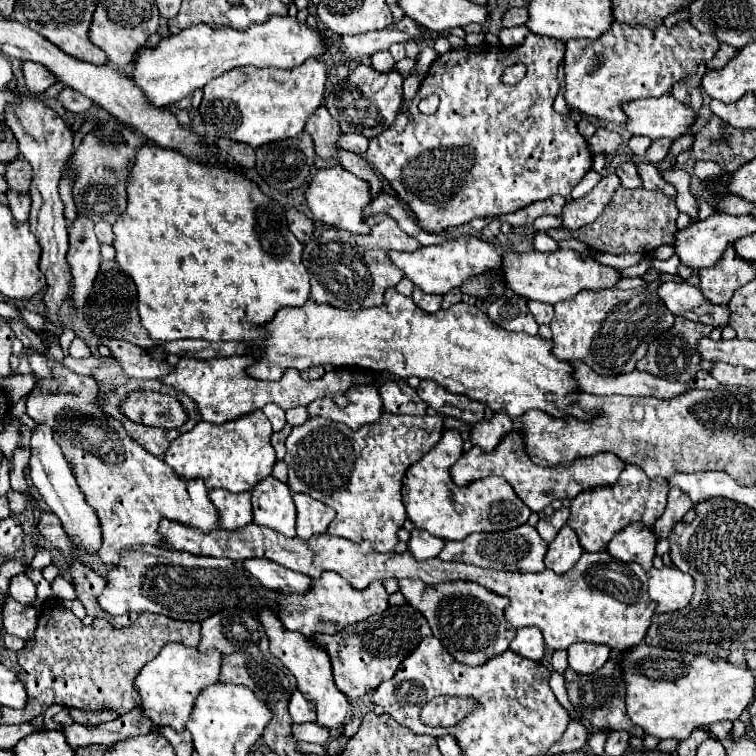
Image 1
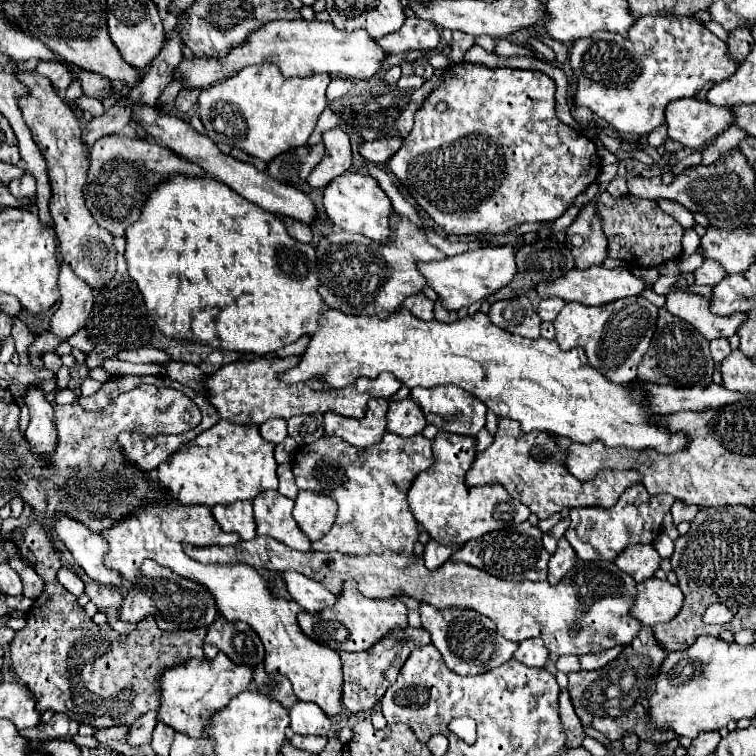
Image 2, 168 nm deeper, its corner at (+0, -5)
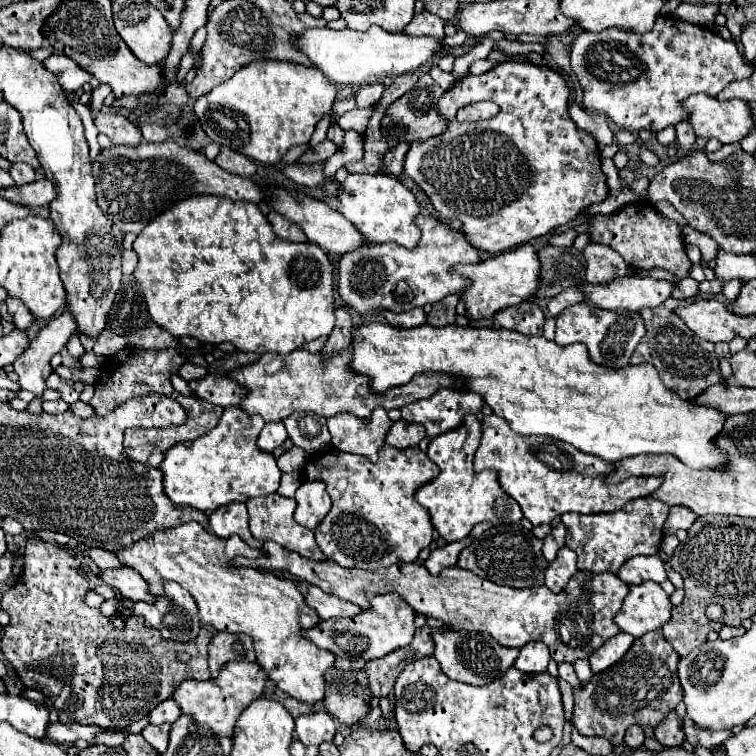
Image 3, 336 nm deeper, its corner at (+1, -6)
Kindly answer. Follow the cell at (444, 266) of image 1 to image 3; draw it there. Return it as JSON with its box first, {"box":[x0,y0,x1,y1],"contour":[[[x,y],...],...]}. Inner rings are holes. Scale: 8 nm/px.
{"box":[456,244,540,320],"contour":[[[522,244],[510,252],[492,256],[484,262],[478,264],[468,264],[468,266],[456,266],[456,272],[470,278],[472,286],[464,290],[462,298],[466,300],[466,312],[470,318],[480,320],[480,318],[492,318],[500,310],[508,306],[518,306],[524,300],[532,298],[536,290],[540,288],[540,260],[538,252],[532,244]]]}

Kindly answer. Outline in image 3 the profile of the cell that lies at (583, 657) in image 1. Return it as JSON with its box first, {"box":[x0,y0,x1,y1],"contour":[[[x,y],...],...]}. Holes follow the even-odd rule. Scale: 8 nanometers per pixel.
{"box":[588,632,636,674],"contour":[[[620,632],[614,638],[610,638],[608,642],[604,642],[604,646],[600,646],[600,650],[596,650],[596,654],[590,654],[590,658],[588,658],[592,672],[596,674],[596,672],[602,672],[608,666],[616,664],[628,652],[628,648],[634,644],[634,640],[636,640],[634,636]]]}

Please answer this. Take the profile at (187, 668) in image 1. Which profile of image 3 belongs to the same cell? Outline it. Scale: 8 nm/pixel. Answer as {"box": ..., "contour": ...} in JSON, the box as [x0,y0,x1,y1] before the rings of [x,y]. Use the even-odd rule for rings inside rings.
{"box":[172,662,268,738],"contour":[[[228,662],[218,678],[198,682],[198,680],[186,680],[182,682],[176,692],[172,694],[178,702],[182,714],[190,714],[198,724],[206,724],[212,728],[218,736],[232,738],[236,718],[258,698],[262,698],[264,686],[266,686],[268,674],[256,666],[256,662]]]}

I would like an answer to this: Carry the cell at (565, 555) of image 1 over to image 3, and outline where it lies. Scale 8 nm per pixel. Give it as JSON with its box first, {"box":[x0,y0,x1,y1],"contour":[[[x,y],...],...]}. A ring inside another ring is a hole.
{"box":[544,546,576,592],"contour":[[[564,546],[558,552],[556,560],[546,568],[544,586],[548,586],[552,592],[562,592],[574,574],[576,574],[576,552]]]}

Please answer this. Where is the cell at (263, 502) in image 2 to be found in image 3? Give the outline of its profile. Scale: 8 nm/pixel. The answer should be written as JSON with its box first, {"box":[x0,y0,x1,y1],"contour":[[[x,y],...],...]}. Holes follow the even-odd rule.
{"box":[246,494,326,560],"contour":[[[268,494],[268,496],[258,496],[258,498],[250,498],[246,502],[248,506],[248,514],[250,514],[250,532],[256,540],[262,542],[278,542],[280,546],[284,546],[286,550],[298,552],[304,558],[310,560],[326,560],[326,556],[322,554],[322,550],[316,546],[314,540],[314,532],[308,530],[306,526],[300,526],[294,520],[294,508],[296,508],[296,500],[294,498],[284,498],[280,494]]]}

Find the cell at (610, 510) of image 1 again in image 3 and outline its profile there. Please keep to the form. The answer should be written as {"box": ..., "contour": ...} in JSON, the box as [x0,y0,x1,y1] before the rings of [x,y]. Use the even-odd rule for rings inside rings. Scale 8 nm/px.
{"box":[562,498,670,574],"contour":[[[636,498],[628,502],[628,506],[608,512],[608,514],[592,514],[582,516],[576,512],[568,512],[562,516],[562,524],[568,528],[566,546],[578,554],[578,570],[588,572],[612,572],[616,574],[618,568],[632,556],[638,554],[658,554],[662,542],[662,526],[668,518],[670,506],[648,498]]]}

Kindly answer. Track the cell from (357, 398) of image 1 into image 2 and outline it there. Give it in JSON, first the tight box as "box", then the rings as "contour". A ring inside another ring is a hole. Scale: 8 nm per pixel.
{"box":[325,399,389,447],"contour":[[[371,399],[367,413],[363,419],[349,419],[343,415],[337,415],[333,411],[325,413],[325,433],[341,437],[343,441],[355,445],[355,447],[371,447],[381,441],[385,433],[385,413],[389,407],[389,399]]]}

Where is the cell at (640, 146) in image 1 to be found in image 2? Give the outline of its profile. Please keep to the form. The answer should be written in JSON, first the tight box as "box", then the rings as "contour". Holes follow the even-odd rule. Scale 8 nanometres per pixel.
{"box":[647,125,667,147],"contour":[[[659,125],[657,129],[653,129],[653,131],[647,135],[647,143],[649,143],[651,147],[661,147],[665,139],[667,139],[667,127],[665,127],[665,125]]]}

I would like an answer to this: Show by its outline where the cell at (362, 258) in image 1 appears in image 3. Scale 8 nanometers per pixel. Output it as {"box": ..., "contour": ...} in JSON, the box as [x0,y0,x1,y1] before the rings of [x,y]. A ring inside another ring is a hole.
{"box":[340,218,480,314],"contour":[[[416,218],[422,230],[422,240],[414,250],[398,244],[366,244],[360,250],[340,258],[340,298],[358,314],[372,314],[380,310],[406,312],[416,306],[436,304],[450,294],[460,294],[470,286],[468,278],[450,274],[456,264],[480,262],[478,248],[472,246],[462,230],[452,230],[450,224],[436,218]]]}

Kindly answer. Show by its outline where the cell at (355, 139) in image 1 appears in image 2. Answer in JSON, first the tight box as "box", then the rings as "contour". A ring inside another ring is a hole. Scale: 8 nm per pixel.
{"box":[359,137,403,165],"contour":[[[389,137],[389,139],[375,139],[375,141],[363,141],[359,145],[359,155],[375,165],[383,165],[393,153],[399,151],[403,143],[403,137]]]}

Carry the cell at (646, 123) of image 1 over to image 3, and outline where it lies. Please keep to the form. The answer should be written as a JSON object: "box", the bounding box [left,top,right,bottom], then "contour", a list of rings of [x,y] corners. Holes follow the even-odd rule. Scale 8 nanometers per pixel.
{"box":[684,94,754,144],"contour":[[[692,94],[684,102],[684,106],[688,106],[688,110],[690,110],[690,118],[688,120],[692,122],[696,136],[718,138],[722,144],[732,144],[732,142],[740,142],[744,136],[748,136],[754,130],[752,108],[744,100],[724,100],[724,102],[720,102],[714,96]]]}

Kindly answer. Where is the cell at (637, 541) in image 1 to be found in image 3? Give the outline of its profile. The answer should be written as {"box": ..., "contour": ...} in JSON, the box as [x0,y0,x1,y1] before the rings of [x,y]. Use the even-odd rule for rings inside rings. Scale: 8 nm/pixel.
{"box":[618,556,666,584],"contour":[[[634,556],[618,570],[618,578],[626,584],[642,584],[646,580],[662,584],[666,570],[660,556]]]}

